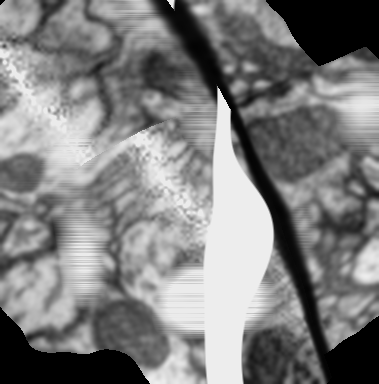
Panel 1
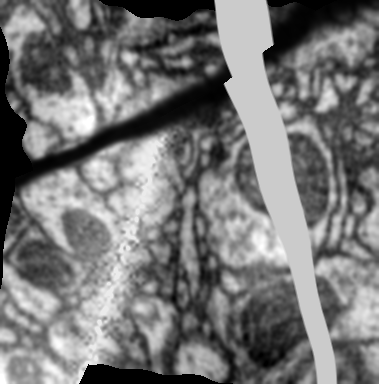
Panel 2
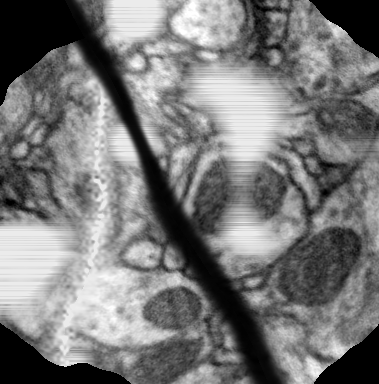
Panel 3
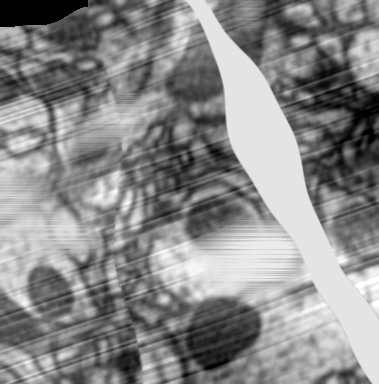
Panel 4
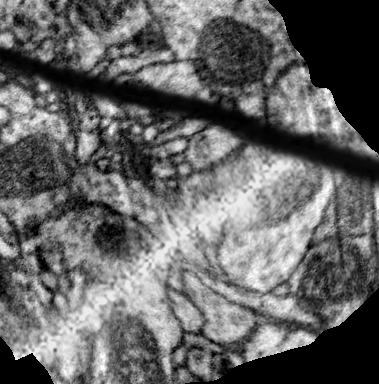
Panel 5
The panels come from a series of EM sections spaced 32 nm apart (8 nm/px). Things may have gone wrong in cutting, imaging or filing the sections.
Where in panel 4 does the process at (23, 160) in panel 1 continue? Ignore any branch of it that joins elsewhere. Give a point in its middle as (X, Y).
(40, 280)

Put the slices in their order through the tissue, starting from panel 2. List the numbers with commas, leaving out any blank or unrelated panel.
2, 3, 5, 4, 1

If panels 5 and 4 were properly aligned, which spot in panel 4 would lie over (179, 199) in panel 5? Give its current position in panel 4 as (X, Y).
(95, 229)

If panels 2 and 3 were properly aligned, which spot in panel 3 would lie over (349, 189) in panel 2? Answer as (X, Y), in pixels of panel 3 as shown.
(288, 147)

